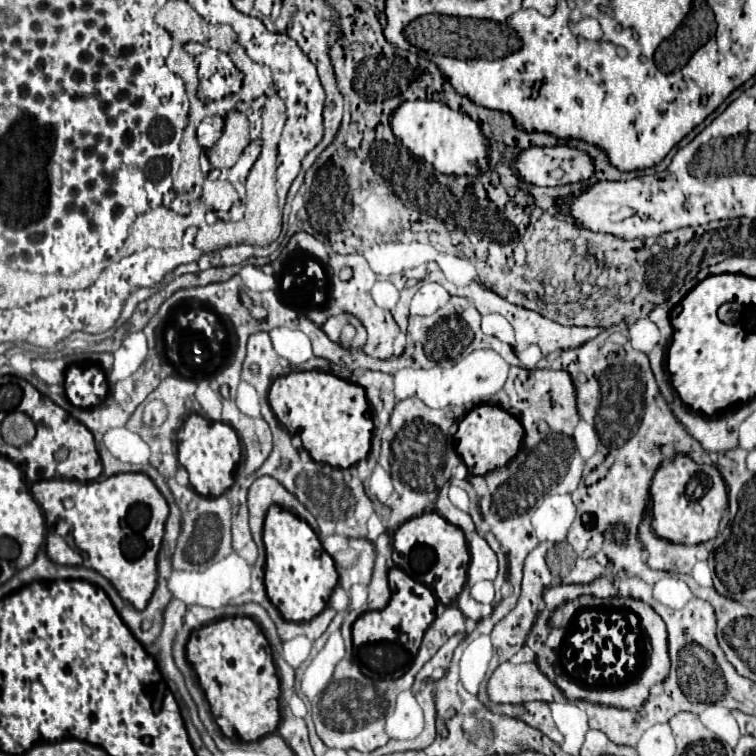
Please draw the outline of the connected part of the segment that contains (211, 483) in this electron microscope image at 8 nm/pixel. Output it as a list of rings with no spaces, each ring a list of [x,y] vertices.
[[[191,414],[177,432],[179,464],[189,472],[191,488],[201,496],[221,496],[233,484],[233,472],[241,456],[241,444],[229,424]]]

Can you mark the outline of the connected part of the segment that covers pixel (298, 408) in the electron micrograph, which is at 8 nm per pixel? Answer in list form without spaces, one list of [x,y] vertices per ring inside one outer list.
[[[291,372],[273,382],[269,404],[287,432],[301,436],[303,448],[315,462],[325,462],[333,468],[351,468],[367,458],[373,420],[361,386],[341,380],[331,372]]]

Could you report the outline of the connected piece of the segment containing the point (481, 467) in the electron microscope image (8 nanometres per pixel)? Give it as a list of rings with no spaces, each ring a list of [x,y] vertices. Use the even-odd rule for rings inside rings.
[[[489,404],[473,408],[459,422],[459,430],[453,436],[455,450],[473,476],[483,476],[499,466],[505,466],[517,454],[521,446],[521,438],[523,438],[521,422],[515,416],[501,410],[499,406],[489,406]]]

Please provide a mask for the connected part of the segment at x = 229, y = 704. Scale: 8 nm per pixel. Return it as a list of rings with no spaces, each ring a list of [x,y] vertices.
[[[221,618],[191,632],[187,640],[187,660],[193,666],[199,686],[211,706],[211,716],[225,738],[233,742],[253,742],[279,724],[279,678],[267,638],[251,618]]]

